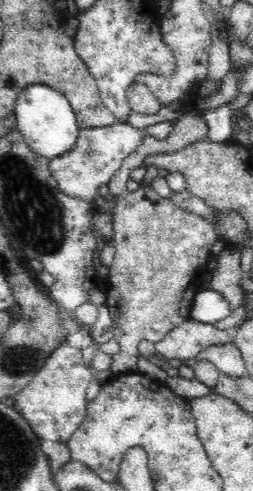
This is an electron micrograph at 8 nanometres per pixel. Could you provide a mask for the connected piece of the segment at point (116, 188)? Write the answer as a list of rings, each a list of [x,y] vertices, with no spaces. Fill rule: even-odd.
[[[184,111],[184,115],[174,123],[174,129],[170,133],[168,139],[160,141],[160,139],[154,139],[154,137],[144,137],[142,143],[138,145],[138,149],[134,153],[130,153],[122,167],[114,173],[114,177],[108,181],[108,189],[110,193],[114,195],[114,201],[106,201],[104,197],[96,195],[90,205],[94,209],[104,209],[108,213],[114,215],[114,209],[116,209],[116,199],[126,191],[126,181],[130,179],[130,173],[140,167],[144,163],[144,159],[148,155],[156,155],[156,153],[174,153],[178,149],[184,149],[186,145],[192,145],[196,141],[202,141],[208,137],[208,125],[204,121],[200,121],[198,117],[192,117]]]

